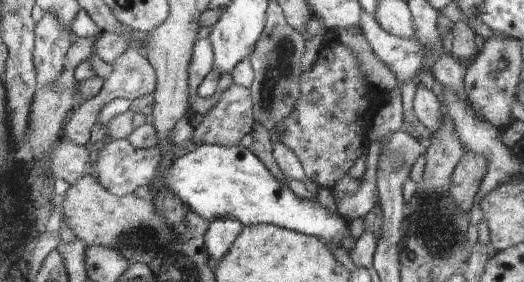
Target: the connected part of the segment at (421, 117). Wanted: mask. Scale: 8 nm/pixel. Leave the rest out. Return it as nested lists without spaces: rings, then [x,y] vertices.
[[[417,85],[412,107],[415,117],[429,129],[431,135],[433,132],[439,132],[441,130],[444,111],[441,100],[437,98],[432,90],[429,90],[425,86]]]

